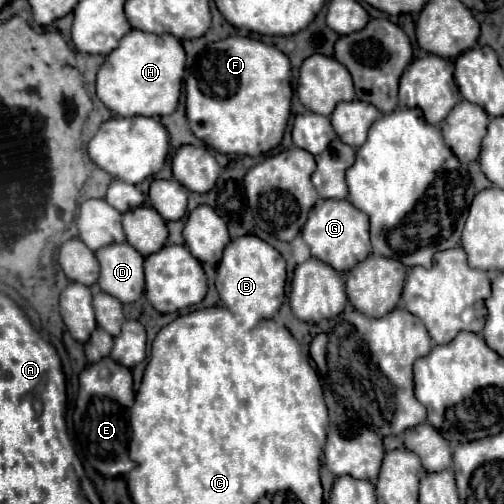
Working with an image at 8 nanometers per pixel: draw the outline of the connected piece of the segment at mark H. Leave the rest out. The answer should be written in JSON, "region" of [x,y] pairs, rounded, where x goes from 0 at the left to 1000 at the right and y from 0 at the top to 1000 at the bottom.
{"region":[[[264,60],[208,115],[192,147],[192,190],[232,230],[327,230],[351,214],[363,143],[367,99],[347,71]]]}

